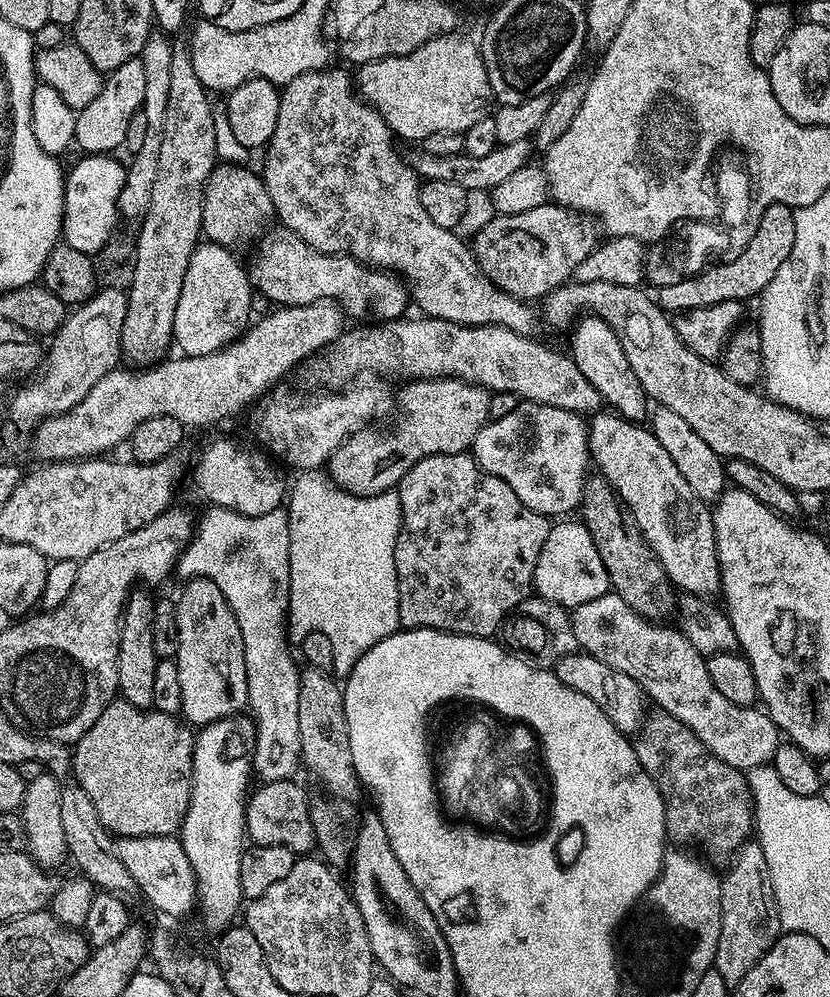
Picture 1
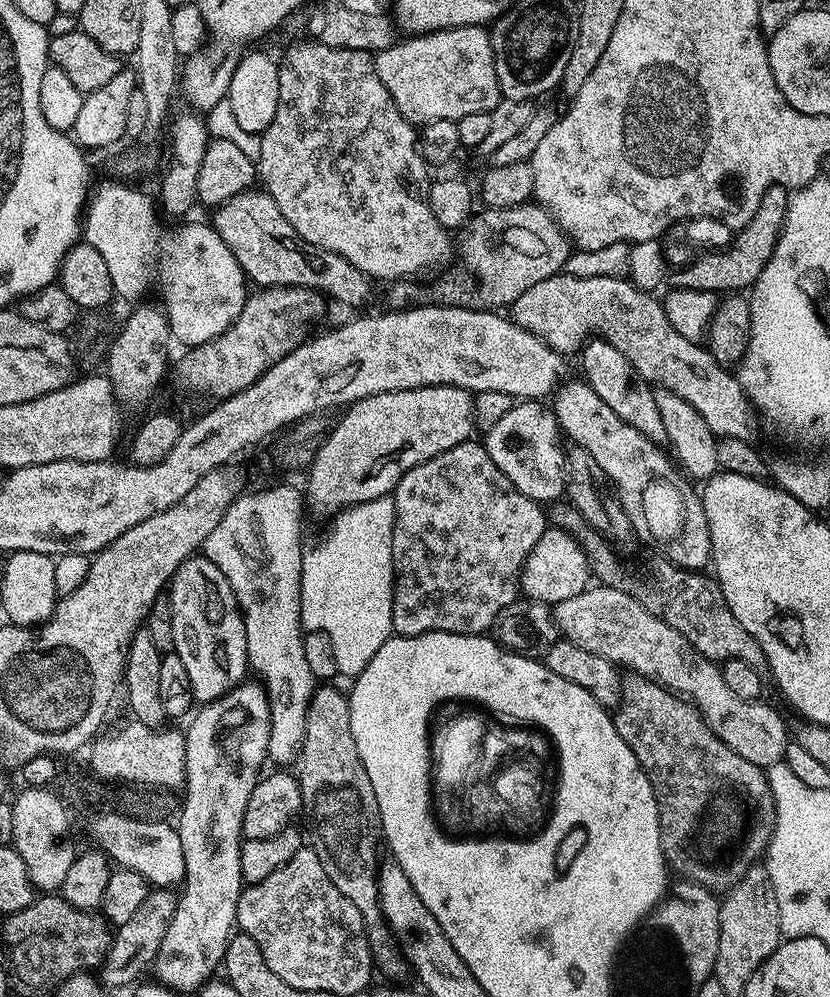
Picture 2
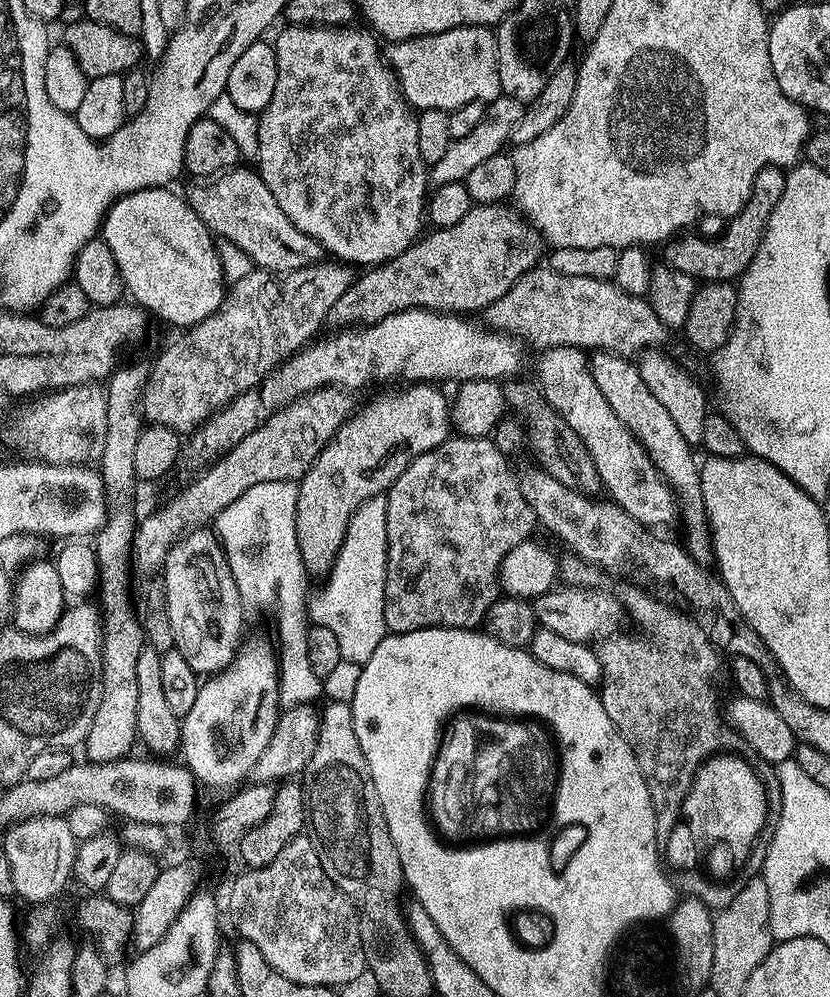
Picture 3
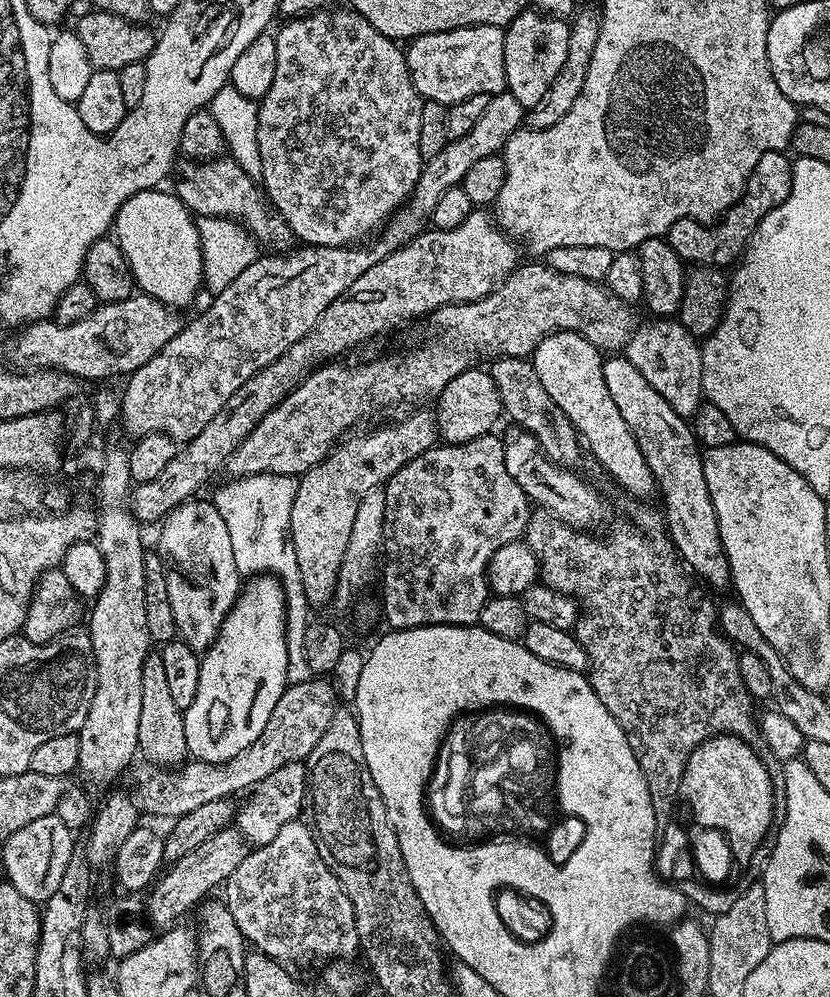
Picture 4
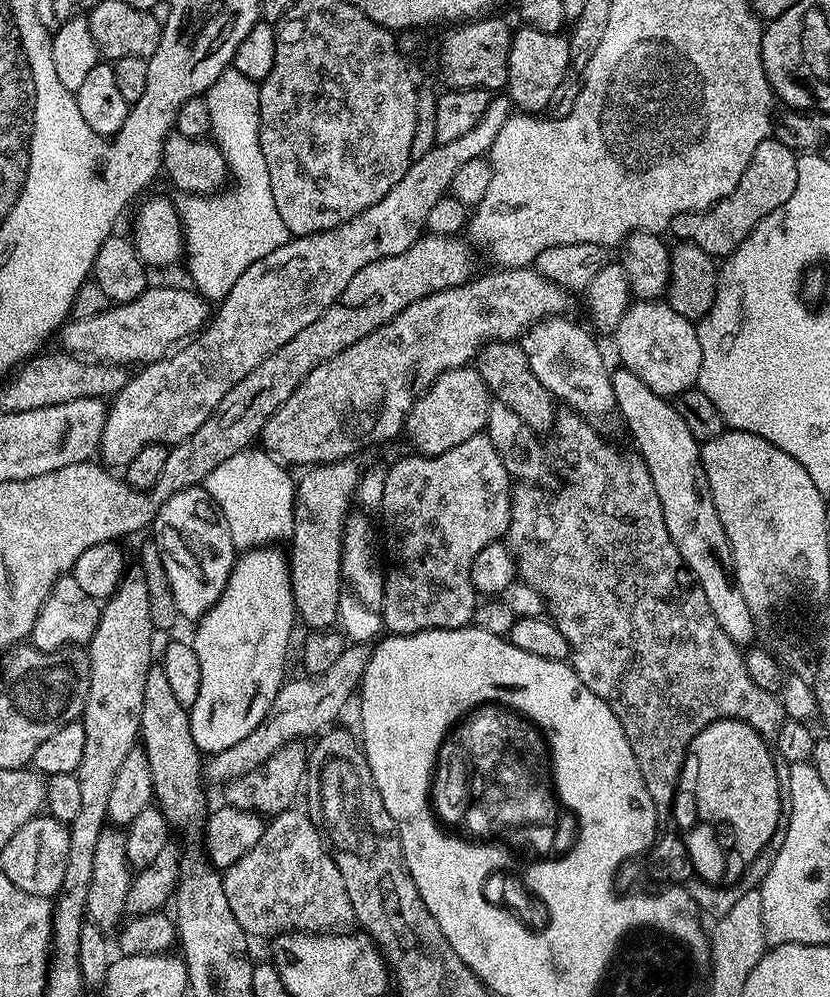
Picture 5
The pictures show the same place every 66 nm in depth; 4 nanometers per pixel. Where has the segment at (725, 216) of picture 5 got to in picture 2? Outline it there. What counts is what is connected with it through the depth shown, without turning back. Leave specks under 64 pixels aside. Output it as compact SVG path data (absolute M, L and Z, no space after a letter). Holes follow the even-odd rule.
M782 187L768 188L754 214L747 217L744 229L735 233L730 246L723 250L708 250L700 256L685 272L680 272L674 281L677 288L689 288L702 292L715 292L717 294L740 294L751 289L758 274L770 262L774 254L774 246L780 237L780 227L784 225L784 215L788 209L789 189Z

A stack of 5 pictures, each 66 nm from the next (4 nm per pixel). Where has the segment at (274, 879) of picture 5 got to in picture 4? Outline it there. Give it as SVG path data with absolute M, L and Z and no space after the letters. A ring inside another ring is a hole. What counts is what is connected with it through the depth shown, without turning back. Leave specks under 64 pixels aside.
M303 819L286 822L286 826L282 826L282 830L278 830L278 834L270 843L261 848L252 848L248 856L242 858L242 863L239 864L238 870L234 870L234 874L230 874L230 878L223 885L222 896L227 903L230 914L234 914L234 922L238 926L238 930L242 930L245 941L255 951L265 952L272 960L279 960L281 962L293 960L296 964L304 964L307 960L325 959L324 961L332 962L337 958L352 958L348 956L357 955L360 939L358 938L356 923L354 922L354 906L350 902L350 898L342 890L338 878L334 878L330 866L326 866L326 862L322 862L322 854L316 845L316 834Z

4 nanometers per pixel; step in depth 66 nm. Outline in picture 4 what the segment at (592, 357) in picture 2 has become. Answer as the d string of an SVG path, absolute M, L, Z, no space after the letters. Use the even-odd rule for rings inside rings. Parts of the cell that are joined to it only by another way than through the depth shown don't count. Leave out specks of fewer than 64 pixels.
M627 355L609 356L612 357L604 360L602 378L606 378L606 390L610 390L610 398L614 398L618 414L626 418L626 426L632 428L642 450L642 458L646 458L646 466L650 466L654 474L658 496L664 499L662 516L673 548L679 559L683 563L685 560L698 575L705 576L716 588L727 589L732 583L732 571L722 546L714 502L710 502L710 490L706 486L702 448L691 423L679 416L674 406L670 406L670 402L666 402L666 398L662 398L662 394L658 394L646 378L642 378L642 370L638 370Z

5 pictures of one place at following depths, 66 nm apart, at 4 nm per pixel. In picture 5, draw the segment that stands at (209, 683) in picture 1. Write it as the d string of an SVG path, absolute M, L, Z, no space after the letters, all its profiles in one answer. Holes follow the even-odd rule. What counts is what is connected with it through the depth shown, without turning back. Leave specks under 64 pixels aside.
M202 486L178 490L158 510L150 525L156 544L164 559L174 590L177 613L191 622L199 621L218 602L222 590L236 565L238 550L230 538L230 526L222 518L220 508Z

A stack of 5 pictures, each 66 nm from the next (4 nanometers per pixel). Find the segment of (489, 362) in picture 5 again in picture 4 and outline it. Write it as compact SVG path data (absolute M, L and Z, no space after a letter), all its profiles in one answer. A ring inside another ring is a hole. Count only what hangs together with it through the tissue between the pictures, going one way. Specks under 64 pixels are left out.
M502 356L491 361L490 371L494 378L494 386L498 386L500 395L500 407L503 415L508 416L513 425L517 428L525 428L534 438L538 438L538 446L542 446L550 459L565 470L575 469L576 463L580 460L580 448L582 452L582 441L580 433L566 418L566 414L546 394L545 388L542 387L542 381L539 380L538 374L534 370L531 359L522 356Z

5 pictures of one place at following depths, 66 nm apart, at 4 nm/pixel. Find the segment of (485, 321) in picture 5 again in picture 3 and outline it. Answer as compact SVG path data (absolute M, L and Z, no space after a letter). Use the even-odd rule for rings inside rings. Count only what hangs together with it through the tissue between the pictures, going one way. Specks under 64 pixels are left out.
M537 266L527 272L482 313L487 327L497 332L507 332L525 345L547 350L549 348L579 348L614 352L618 356L635 357L635 352L643 353L651 349L666 333L666 326L654 314L651 304L642 296L632 296L619 283L598 278L578 278L570 274L555 272L547 266ZM315 388L297 400L292 400L284 408L279 408L265 424L260 424L242 442L213 459L212 464L193 484L188 484L169 504L161 506L157 512L141 519L136 525L132 539L132 563L135 571L156 572L163 569L168 551L177 544L181 536L194 528L215 521L222 510L234 498L238 498L250 486L258 482L294 480L299 482L310 470L318 454L334 438L334 434L354 411L354 405L347 391L342 388Z

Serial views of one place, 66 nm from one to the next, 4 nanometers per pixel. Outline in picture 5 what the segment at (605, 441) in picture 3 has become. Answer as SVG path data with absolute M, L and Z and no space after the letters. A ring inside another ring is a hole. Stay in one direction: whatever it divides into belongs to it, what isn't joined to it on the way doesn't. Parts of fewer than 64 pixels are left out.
M563 315L540 320L522 337L522 347L530 370L546 386L546 390L561 405L585 417L608 416L617 411L610 368L604 365L604 356L596 345L597 337L587 327L564 320ZM588 332L589 333L588 333ZM592 336L593 337L592 337ZM564 403L564 404L563 404Z

